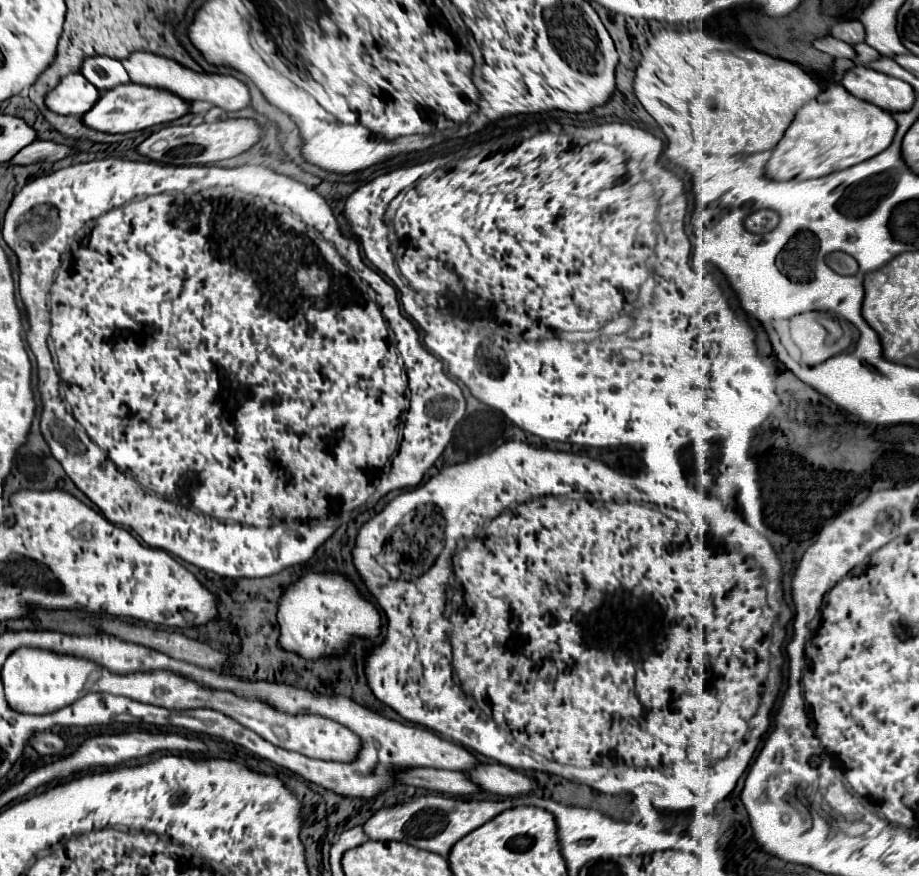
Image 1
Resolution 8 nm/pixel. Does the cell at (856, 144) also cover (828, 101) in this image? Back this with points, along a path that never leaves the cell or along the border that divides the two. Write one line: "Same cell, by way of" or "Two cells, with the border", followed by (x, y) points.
Same cell, by way of (840, 121)

